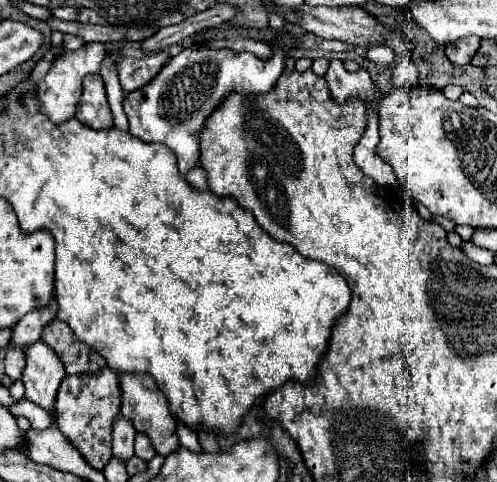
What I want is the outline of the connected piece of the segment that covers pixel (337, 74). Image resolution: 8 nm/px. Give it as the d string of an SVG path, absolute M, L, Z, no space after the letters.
M331 61L329 71L325 73L327 85L331 89L331 99L337 105L345 105L347 99L359 99L365 103L367 111L367 127L359 143L379 143L379 131L377 131L377 101L383 97L379 87L373 83L367 71L347 73L341 61Z

